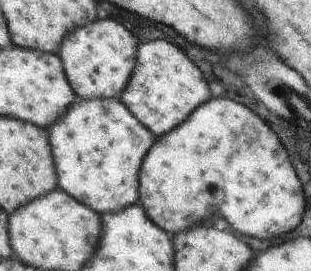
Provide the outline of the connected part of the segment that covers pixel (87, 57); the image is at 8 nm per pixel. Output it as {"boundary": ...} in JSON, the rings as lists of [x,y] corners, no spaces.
{"boundary":[[[109,17],[86,22],[85,26],[75,26],[75,30],[64,34],[58,56],[66,80],[77,97],[118,99],[136,66],[138,43],[125,26]]]}

